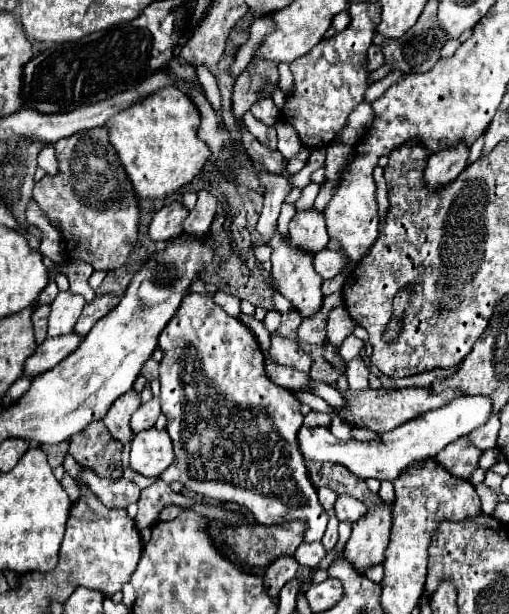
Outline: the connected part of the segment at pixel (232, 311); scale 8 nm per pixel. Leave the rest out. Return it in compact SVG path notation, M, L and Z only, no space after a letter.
M215 293L215 295L213 295L213 301L219 303L219 307L221 307L223 311L227 311L229 315L239 317L241 309L239 309L239 299L237 299L237 297L233 297L233 295L225 295L225 293Z

